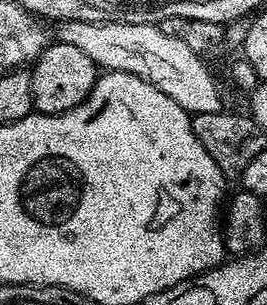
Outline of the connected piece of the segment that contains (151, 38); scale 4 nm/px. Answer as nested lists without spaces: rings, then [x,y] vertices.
[[[68,20],[57,23],[56,30],[57,41],[76,44],[95,66],[106,72],[119,70],[148,80],[148,84],[160,88],[164,96],[172,96],[172,100],[192,116],[223,109],[222,90],[209,68],[202,63],[205,62],[203,55],[192,52],[180,36],[168,36],[161,25]]]

